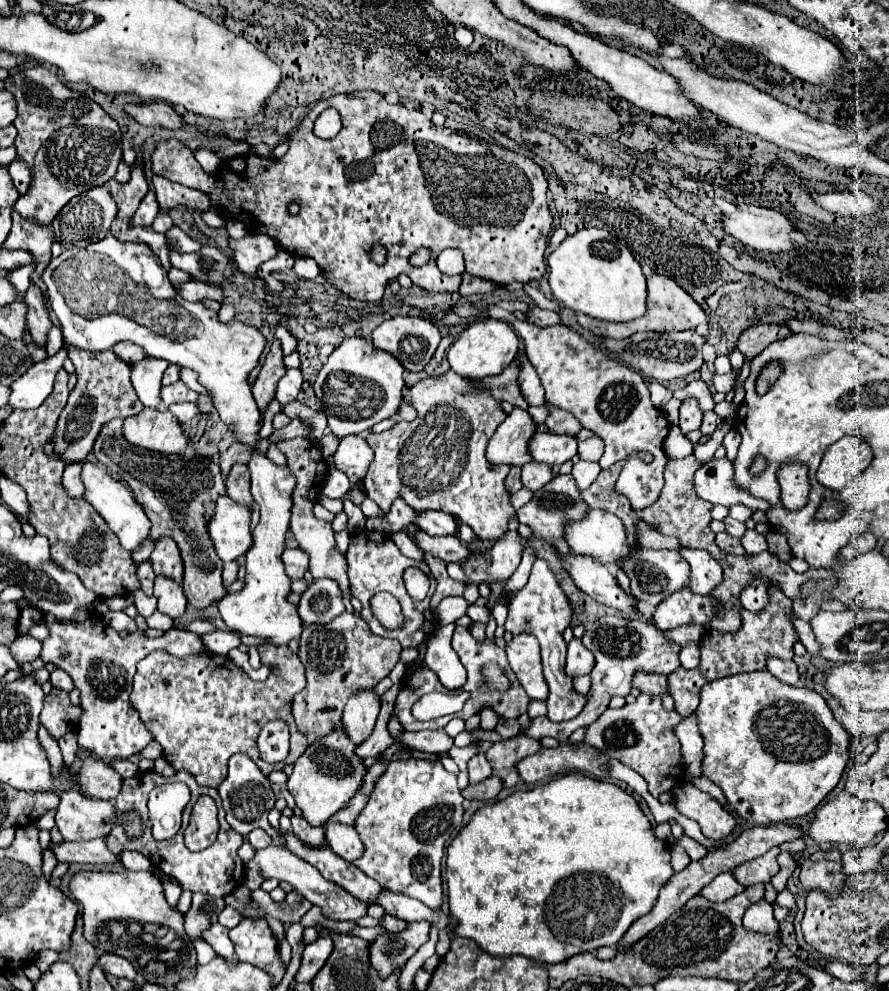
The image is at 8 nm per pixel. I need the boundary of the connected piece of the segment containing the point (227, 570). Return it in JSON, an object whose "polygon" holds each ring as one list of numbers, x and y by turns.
{"polygon":[[236,560,226,562,226,564,224,564,224,574,222,574,222,578,224,578,224,586,228,588,228,586,236,580,236,576,238,576,238,562,236,562]]}

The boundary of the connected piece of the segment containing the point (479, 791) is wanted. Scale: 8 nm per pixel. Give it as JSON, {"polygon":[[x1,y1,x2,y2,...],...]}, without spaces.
{"polygon":[[490,776,488,780,484,780,484,782,480,782,480,784,468,786,466,790,462,790,462,794,464,794,464,798,468,798,468,800,474,800,474,798,478,798,478,800,490,800,490,798,494,798,502,788,504,788,504,786,502,786,502,780,500,780,498,776]]}

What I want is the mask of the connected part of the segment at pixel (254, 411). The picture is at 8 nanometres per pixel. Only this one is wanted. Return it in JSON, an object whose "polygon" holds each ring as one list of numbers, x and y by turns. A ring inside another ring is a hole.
{"polygon":[[106,236,104,240,90,244,80,252,64,250,58,258,50,260,46,270,42,272,42,282,46,284,50,306,60,322,64,346,54,356,48,356,46,360,32,364,10,386,12,394,10,394,8,404,12,408,38,408,48,398,48,394,52,392,54,380,56,380,56,372,68,360,66,344,70,344,74,348,90,350,90,352,104,352,104,350,112,350,118,342,132,342,132,344,144,348,144,352,148,356,162,358,162,360,168,360,170,364,180,364,184,368,192,368,194,372,198,372,200,384,210,390,220,418,230,428,234,426,232,430,234,430,236,440,244,442,252,448,256,446,258,430,260,430,258,428,260,410,252,398,250,384,248,384,248,372,256,366,260,354,264,350,264,336,256,328,246,326,242,322,222,324,222,322,218,322,216,312,204,308,202,304,192,304,192,302,182,300,176,294,174,286,170,284,170,280,166,276,166,268,160,264,160,258,146,244,120,242,114,236]]}

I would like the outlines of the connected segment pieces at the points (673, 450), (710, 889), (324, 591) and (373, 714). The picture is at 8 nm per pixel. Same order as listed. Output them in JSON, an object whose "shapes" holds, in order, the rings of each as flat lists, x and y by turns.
{"shapes":[[[672,426,664,440,664,450,669,459,681,459,694,452,694,444,680,432,678,426]],[[724,872,716,876,700,894,704,894,704,898,712,902,724,902,740,892,744,892,744,886,734,878,731,872]],[[314,580,302,594,298,612,304,624,328,624,344,612,340,588,334,580]],[[374,690,356,692,356,696,352,696,352,700,348,700,344,708,344,716,342,716,344,734,356,746,360,746,374,732,378,712,380,712,380,702]]]}

